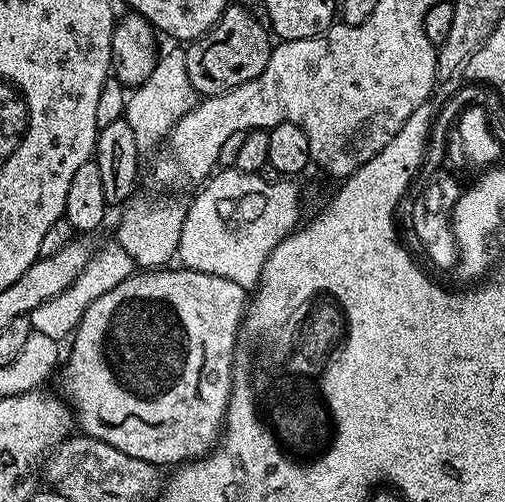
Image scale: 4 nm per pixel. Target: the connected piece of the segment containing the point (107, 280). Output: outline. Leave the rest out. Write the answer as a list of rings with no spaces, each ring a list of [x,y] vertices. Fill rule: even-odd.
[[[111,242],[111,245],[103,250],[99,251],[98,249],[86,264],[82,274],[65,291],[49,302],[37,306],[37,309],[30,313],[32,331],[48,335],[49,338],[53,338],[57,342],[66,341],[74,333],[88,306],[102,294],[108,293],[114,286],[120,285],[125,278],[134,275],[136,268],[137,265],[118,243]]]

